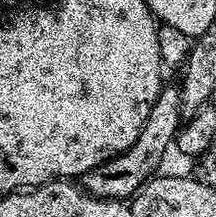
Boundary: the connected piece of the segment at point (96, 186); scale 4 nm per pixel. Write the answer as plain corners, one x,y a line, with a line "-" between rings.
160,87
157,98
141,126
141,134
137,134
137,142
116,154
112,160
107,160
104,164
83,173
81,177
83,191
102,200
130,201
131,197
160,171
159,163
162,162
167,147
170,149
179,135
182,106
183,93
178,87

